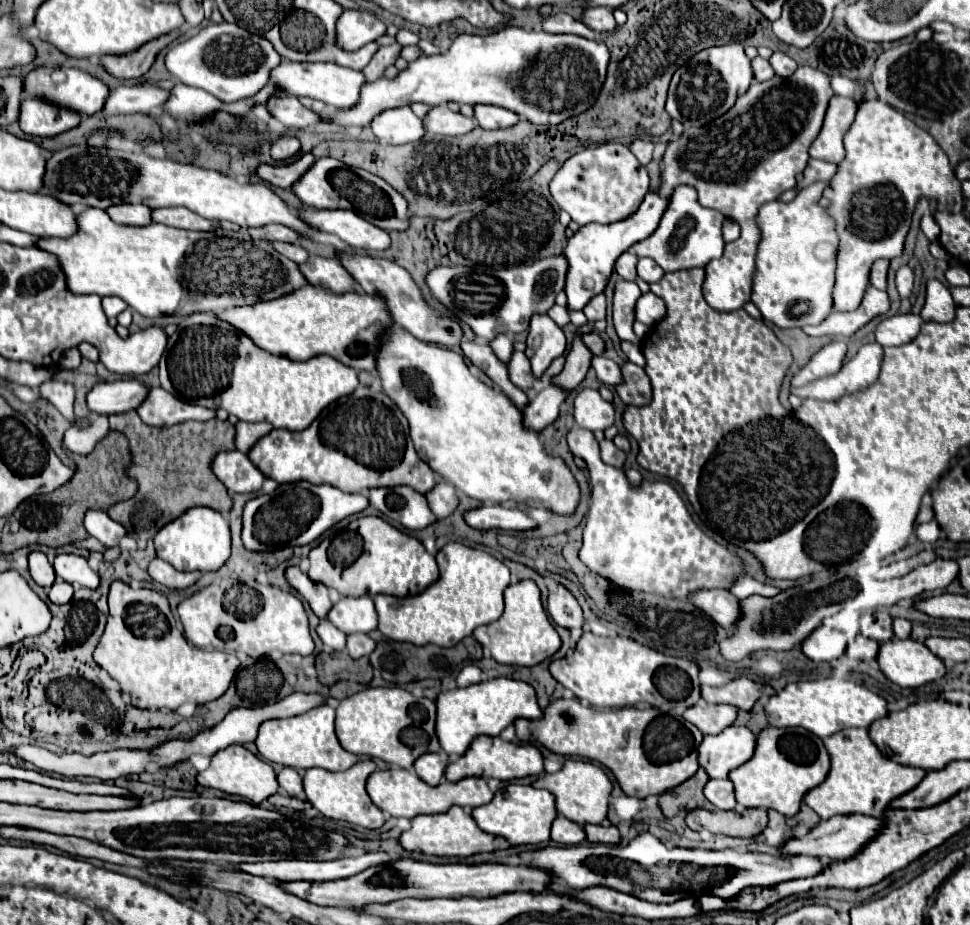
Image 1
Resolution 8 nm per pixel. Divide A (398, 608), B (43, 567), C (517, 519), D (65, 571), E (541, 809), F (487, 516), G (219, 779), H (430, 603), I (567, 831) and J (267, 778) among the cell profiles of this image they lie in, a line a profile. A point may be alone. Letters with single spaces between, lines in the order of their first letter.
A H
B
C F
D
E
G J
I

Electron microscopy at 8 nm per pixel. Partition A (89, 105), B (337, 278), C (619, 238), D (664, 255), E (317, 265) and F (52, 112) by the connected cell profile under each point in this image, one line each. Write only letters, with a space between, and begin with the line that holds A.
A
B E
C
D
F

